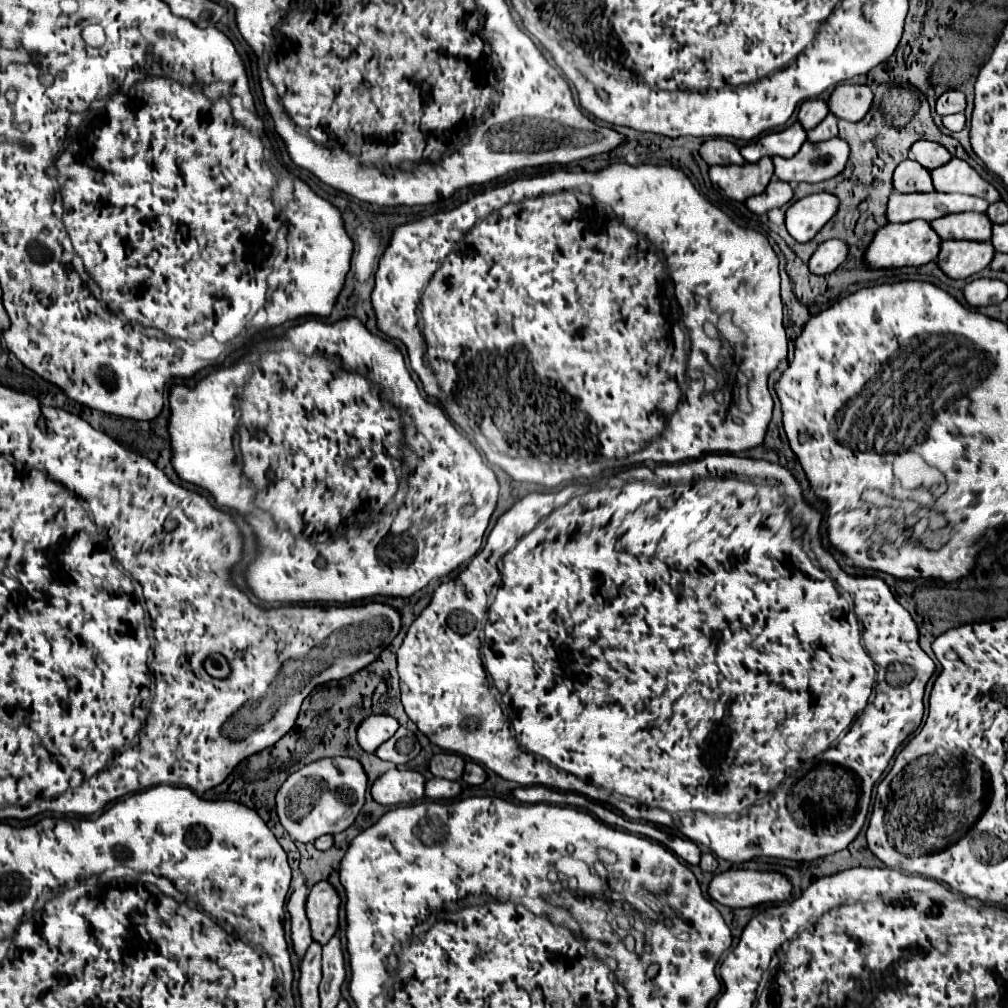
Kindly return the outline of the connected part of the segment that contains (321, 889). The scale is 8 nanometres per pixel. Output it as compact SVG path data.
M322 880L312 886L306 900L306 914L312 926L312 938L320 944L326 944L332 934L338 930L338 912L340 912L340 894L336 888Z

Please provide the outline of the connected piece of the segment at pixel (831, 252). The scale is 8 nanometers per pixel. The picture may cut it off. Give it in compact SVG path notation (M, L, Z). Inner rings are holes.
M828 240L818 246L818 250L812 254L808 268L814 274L830 274L834 272L850 252L850 244L844 240Z

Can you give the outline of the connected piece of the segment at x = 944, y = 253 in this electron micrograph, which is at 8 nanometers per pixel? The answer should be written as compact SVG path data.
M944 240L940 254L936 258L938 266L950 278L968 278L984 270L996 250L992 242L976 242L976 240Z

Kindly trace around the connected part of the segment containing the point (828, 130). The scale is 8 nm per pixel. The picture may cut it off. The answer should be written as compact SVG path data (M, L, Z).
M828 114L816 128L808 130L808 140L822 142L822 140L828 140L836 134L838 134L838 118L834 114Z

